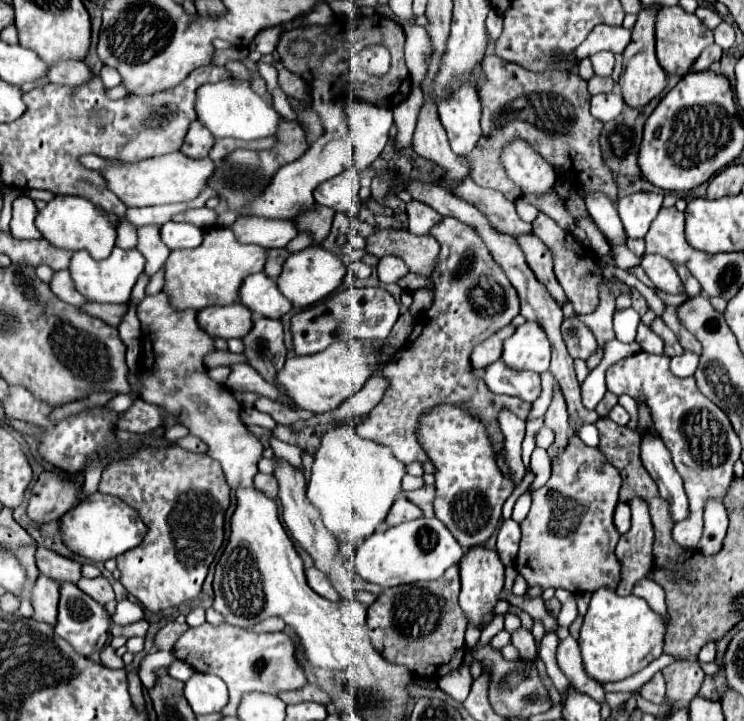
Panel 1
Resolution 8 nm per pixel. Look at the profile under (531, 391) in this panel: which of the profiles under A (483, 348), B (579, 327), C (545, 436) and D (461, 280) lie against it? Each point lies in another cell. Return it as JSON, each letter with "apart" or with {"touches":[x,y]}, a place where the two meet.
{"A":{"touches":[492,363]},"B":"apart","C":"apart","D":{"touches":[504,393]}}

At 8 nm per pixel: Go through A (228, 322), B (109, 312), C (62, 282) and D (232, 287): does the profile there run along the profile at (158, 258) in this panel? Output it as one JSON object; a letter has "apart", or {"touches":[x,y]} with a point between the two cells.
{"A":"apart","B":"apart","C":"apart","D":{"touches":[166,259]}}

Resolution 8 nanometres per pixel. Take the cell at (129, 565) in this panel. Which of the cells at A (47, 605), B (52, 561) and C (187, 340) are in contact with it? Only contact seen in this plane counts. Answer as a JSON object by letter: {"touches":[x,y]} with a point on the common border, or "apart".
{"A":"apart","B":"apart","C":{"touches":[220,468]}}

